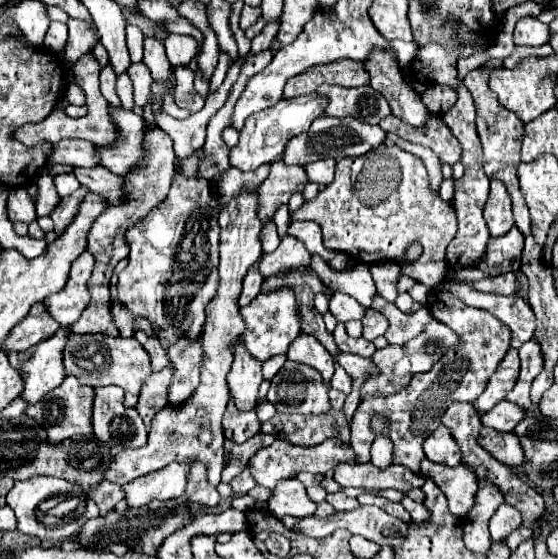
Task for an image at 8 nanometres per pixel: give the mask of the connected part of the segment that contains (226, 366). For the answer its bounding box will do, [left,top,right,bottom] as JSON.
[104,189,262,487]

